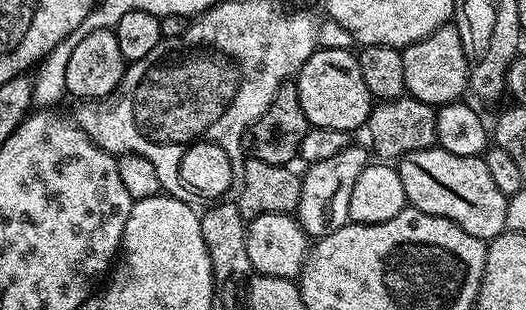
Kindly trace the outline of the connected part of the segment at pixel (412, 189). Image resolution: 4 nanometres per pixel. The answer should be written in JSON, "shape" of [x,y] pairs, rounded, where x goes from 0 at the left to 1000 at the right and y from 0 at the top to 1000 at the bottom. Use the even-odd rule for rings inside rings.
{"shape":[[[823,468],[776,490],[755,516],[753,535],[778,665],[829,700],[844,700],[875,726],[882,752],[918,777],[939,774],[962,745],[958,687],[964,629],[951,623],[935,584],[922,510],[905,500],[875,506]]]}

